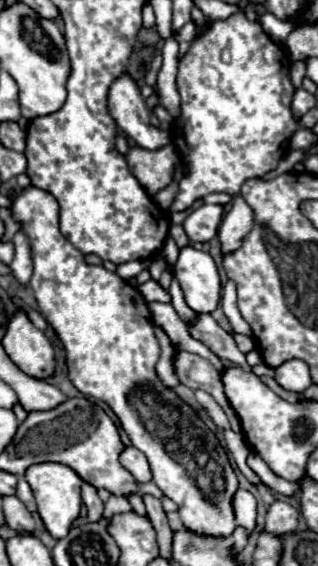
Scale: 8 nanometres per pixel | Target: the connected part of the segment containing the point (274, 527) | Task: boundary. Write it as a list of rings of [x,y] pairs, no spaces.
[[[273,501],[265,515],[265,531],[281,537],[283,533],[293,533],[299,523],[299,513],[285,501]]]

